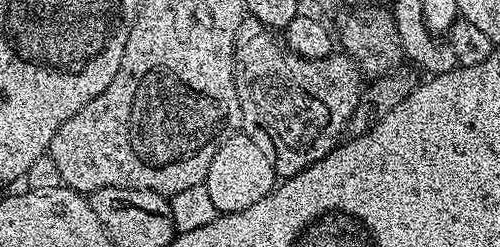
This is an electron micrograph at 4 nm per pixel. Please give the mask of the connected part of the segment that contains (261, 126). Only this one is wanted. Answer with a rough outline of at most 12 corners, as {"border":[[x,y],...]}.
{"border":[[247,17],[235,42],[242,130],[280,180],[340,142],[361,72],[290,54]]}

